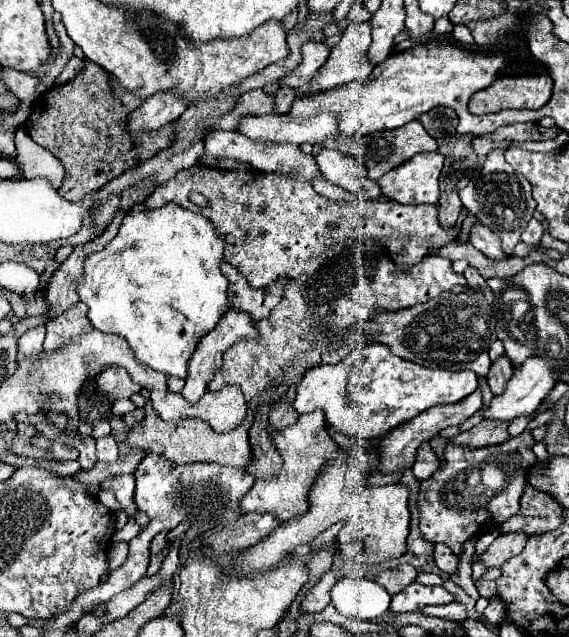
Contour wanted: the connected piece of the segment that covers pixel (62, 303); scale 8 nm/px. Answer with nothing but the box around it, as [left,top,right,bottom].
[46,216,122,316]

